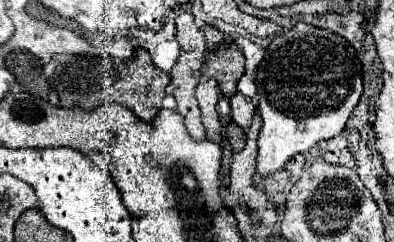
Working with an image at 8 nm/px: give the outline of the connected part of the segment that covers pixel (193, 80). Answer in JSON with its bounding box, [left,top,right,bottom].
[171,24,205,140]

